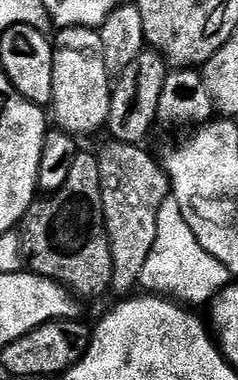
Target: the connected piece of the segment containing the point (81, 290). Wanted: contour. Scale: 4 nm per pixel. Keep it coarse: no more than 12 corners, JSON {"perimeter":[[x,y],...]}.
{"perimeter":[[97,156],[18,227],[27,270],[84,301],[108,295]]}

